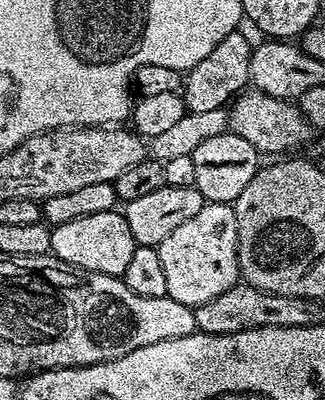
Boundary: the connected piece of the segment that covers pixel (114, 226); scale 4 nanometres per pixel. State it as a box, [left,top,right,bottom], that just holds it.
[51,209,136,278]

